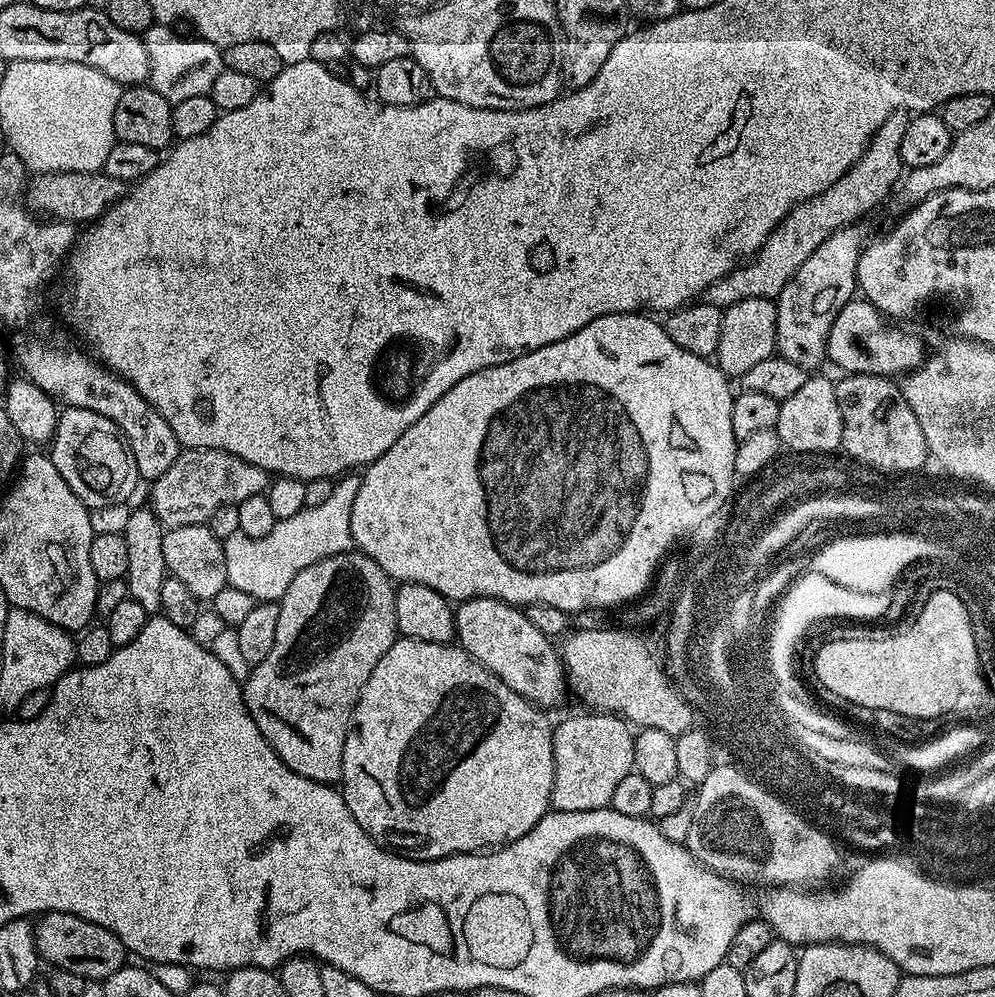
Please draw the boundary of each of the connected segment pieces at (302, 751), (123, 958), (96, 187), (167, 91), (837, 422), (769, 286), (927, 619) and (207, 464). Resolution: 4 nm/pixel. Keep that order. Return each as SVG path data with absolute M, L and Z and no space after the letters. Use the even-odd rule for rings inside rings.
M349 550L342 554L334 554L333 557L322 558L321 561L314 562L302 570L290 582L289 588L278 601L280 609L278 610L278 631L274 634L274 646L270 649L270 654L262 658L251 669L248 681L243 681L244 701L248 707L248 712L254 718L258 730L262 730L262 738L276 751L278 758L294 774L302 774L302 778L310 778L314 782L335 785L342 774L342 750L346 746L348 729L352 727L352 715L356 709L358 698L362 694L362 686L366 686L366 678L378 666L378 658L390 650L390 646L398 638L396 631L396 619L394 618L394 598L396 597L396 588L392 577L386 575L382 566L378 566L369 556L365 556L359 550Z
M46 912L35 921L36 951L45 965L53 964L53 969L82 974L82 978L94 978L105 981L110 974L129 963L128 947L106 926L98 926L94 922L86 922L86 918L78 918L78 914L65 912Z
M102 170L98 172L41 172L33 175L26 184L26 204L33 213L53 220L69 222L95 222L104 211L128 195L129 185L118 178L110 178Z
M154 22L141 35L150 58L148 86L171 105L183 99L209 95L216 78L225 70L221 47L203 38L180 39L169 28L165 23Z
M820 374L809 375L806 386L800 387L791 398L780 401L776 433L780 436L781 445L792 452L826 452L835 453L842 442L842 410L838 410L835 383Z
M906 112L890 114L890 118L886 118L886 122L882 122L879 130L872 135L872 143L849 172L842 174L842 178L838 178L830 190L794 206L790 214L786 214L786 218L782 218L782 222L772 231L770 238L766 238L760 251L751 260L710 285L703 299L722 310L746 298L775 300L786 282L794 278L798 266L802 266L802 262L806 262L806 258L810 258L810 254L814 254L814 250L818 250L818 246L822 246L830 234L848 224L863 221L863 216L874 211L891 194L892 187L901 183L900 151L909 119L909 113Z
M938 590L937 592L929 592L922 610L903 630L896 630L893 636L880 636L877 640L871 640L870 637L864 636L861 640L836 640L829 639L827 642L821 643L816 656L813 658L813 668L816 676L827 690L832 690L834 694L838 694L841 698L846 698L850 702L860 703L862 706L877 708L878 710L890 710L897 714L912 716L915 720L935 720L937 718L947 717L947 712L952 712L960 703L971 701L974 694L975 681L972 678L972 671L976 664L976 651L970 650L970 633L968 632L968 621L970 620L967 612L964 611L964 603L962 598L958 598L958 594L954 594L950 590Z
M184 448L179 458L176 459L176 464L170 466L170 470L166 470L166 474L162 474L162 478L151 481L152 501L150 501L150 507L165 529L190 526L191 524L207 525L214 510L226 504L241 504L251 496L259 496L267 489L269 483L269 473L234 454L213 448Z

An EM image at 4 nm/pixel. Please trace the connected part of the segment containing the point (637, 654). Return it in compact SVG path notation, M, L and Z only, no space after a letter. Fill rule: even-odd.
M609 626L600 630L580 630L569 631L563 637L558 651L560 658L564 662L564 674L567 687L585 704L585 709L595 710L600 714L611 714L622 716L629 725L637 729L653 728L663 730L665 734L671 736L681 736L687 723L687 709L685 703L676 700L674 686L671 679L666 675L665 669L658 661L652 657L652 652L648 649L648 644L640 636L635 636L627 627L615 628Z

